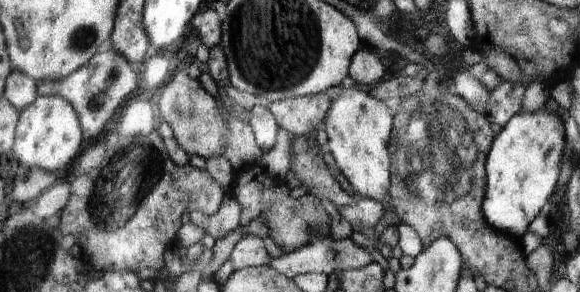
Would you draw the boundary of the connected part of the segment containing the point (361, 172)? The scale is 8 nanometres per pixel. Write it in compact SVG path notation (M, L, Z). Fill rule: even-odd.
M358 86L343 88L340 96L332 100L323 124L328 135L327 148L355 194L385 203L391 185L388 141L392 134L393 115L384 101Z

